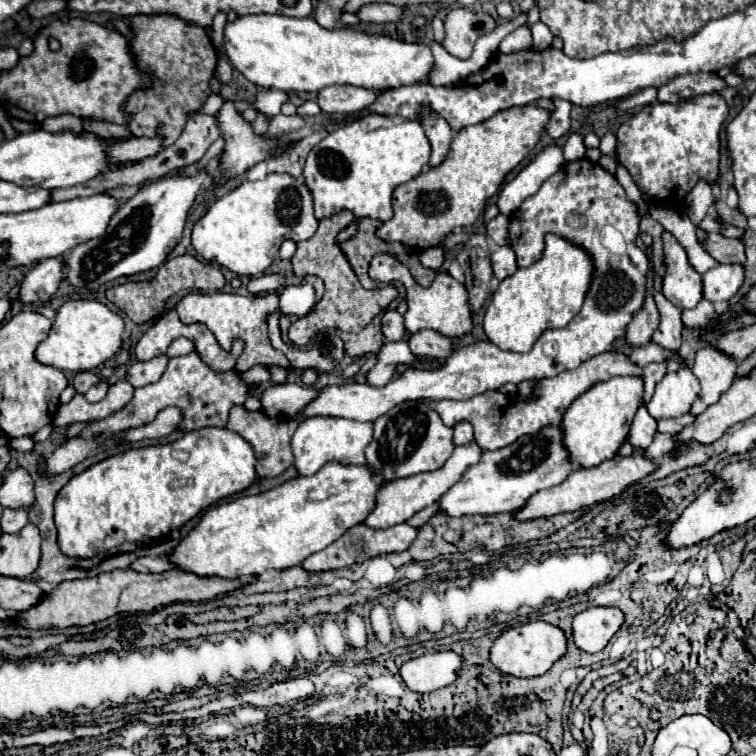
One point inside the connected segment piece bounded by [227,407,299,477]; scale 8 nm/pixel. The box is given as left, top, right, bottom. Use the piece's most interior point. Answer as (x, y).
(270, 438)

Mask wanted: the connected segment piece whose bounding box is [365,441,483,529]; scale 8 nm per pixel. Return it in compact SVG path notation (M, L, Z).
M471 441L467 445L461 445L461 447L455 447L453 455L445 461L443 467L439 467L437 471L427 471L427 473L417 473L417 475L411 475L411 477L405 477L405 479L395 479L391 483L387 483L379 493L377 493L377 507L375 511L365 519L365 525L369 527L375 527L375 529L385 529L385 527L391 527L391 525L397 525L397 523L403 523L407 521L409 517L413 517L417 511L425 509L427 505L435 503L445 491L449 491L449 487L453 487L453 483L457 483L457 479L461 479L461 475L473 465L473 463L479 463L481 461L481 455L483 455L483 449Z

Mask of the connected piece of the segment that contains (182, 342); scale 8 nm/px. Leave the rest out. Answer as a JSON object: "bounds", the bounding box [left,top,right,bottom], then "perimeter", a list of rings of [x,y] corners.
{"bounds":[167,337,193,357],"perimeter":[[[179,337],[179,339],[175,339],[171,345],[169,345],[169,349],[167,349],[167,357],[175,357],[175,355],[187,355],[187,353],[191,353],[193,351],[193,343],[189,341],[189,339],[185,339],[185,337]]]}

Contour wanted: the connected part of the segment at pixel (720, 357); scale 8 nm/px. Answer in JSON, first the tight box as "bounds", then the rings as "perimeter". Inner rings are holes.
{"bounds":[691,345,737,415],"perimeter":[[[707,345],[695,353],[693,373],[701,383],[701,393],[695,399],[691,413],[701,415],[709,405],[717,403],[721,393],[725,393],[737,371],[737,361],[731,355],[725,355],[715,345]]]}

